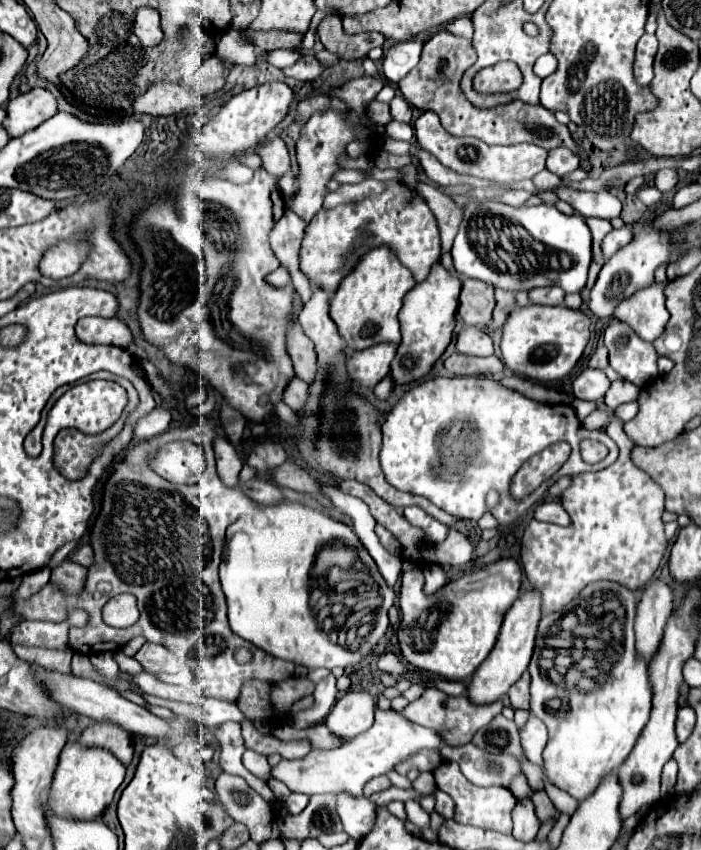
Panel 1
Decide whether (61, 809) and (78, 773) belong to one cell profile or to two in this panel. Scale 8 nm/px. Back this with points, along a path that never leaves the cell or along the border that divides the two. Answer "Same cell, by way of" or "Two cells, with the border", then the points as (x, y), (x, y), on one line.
Same cell, by way of (73, 787)

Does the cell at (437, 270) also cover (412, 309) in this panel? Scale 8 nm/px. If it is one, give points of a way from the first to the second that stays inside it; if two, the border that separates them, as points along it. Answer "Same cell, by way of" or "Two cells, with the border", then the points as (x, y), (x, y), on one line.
Same cell, by way of (423, 299)

